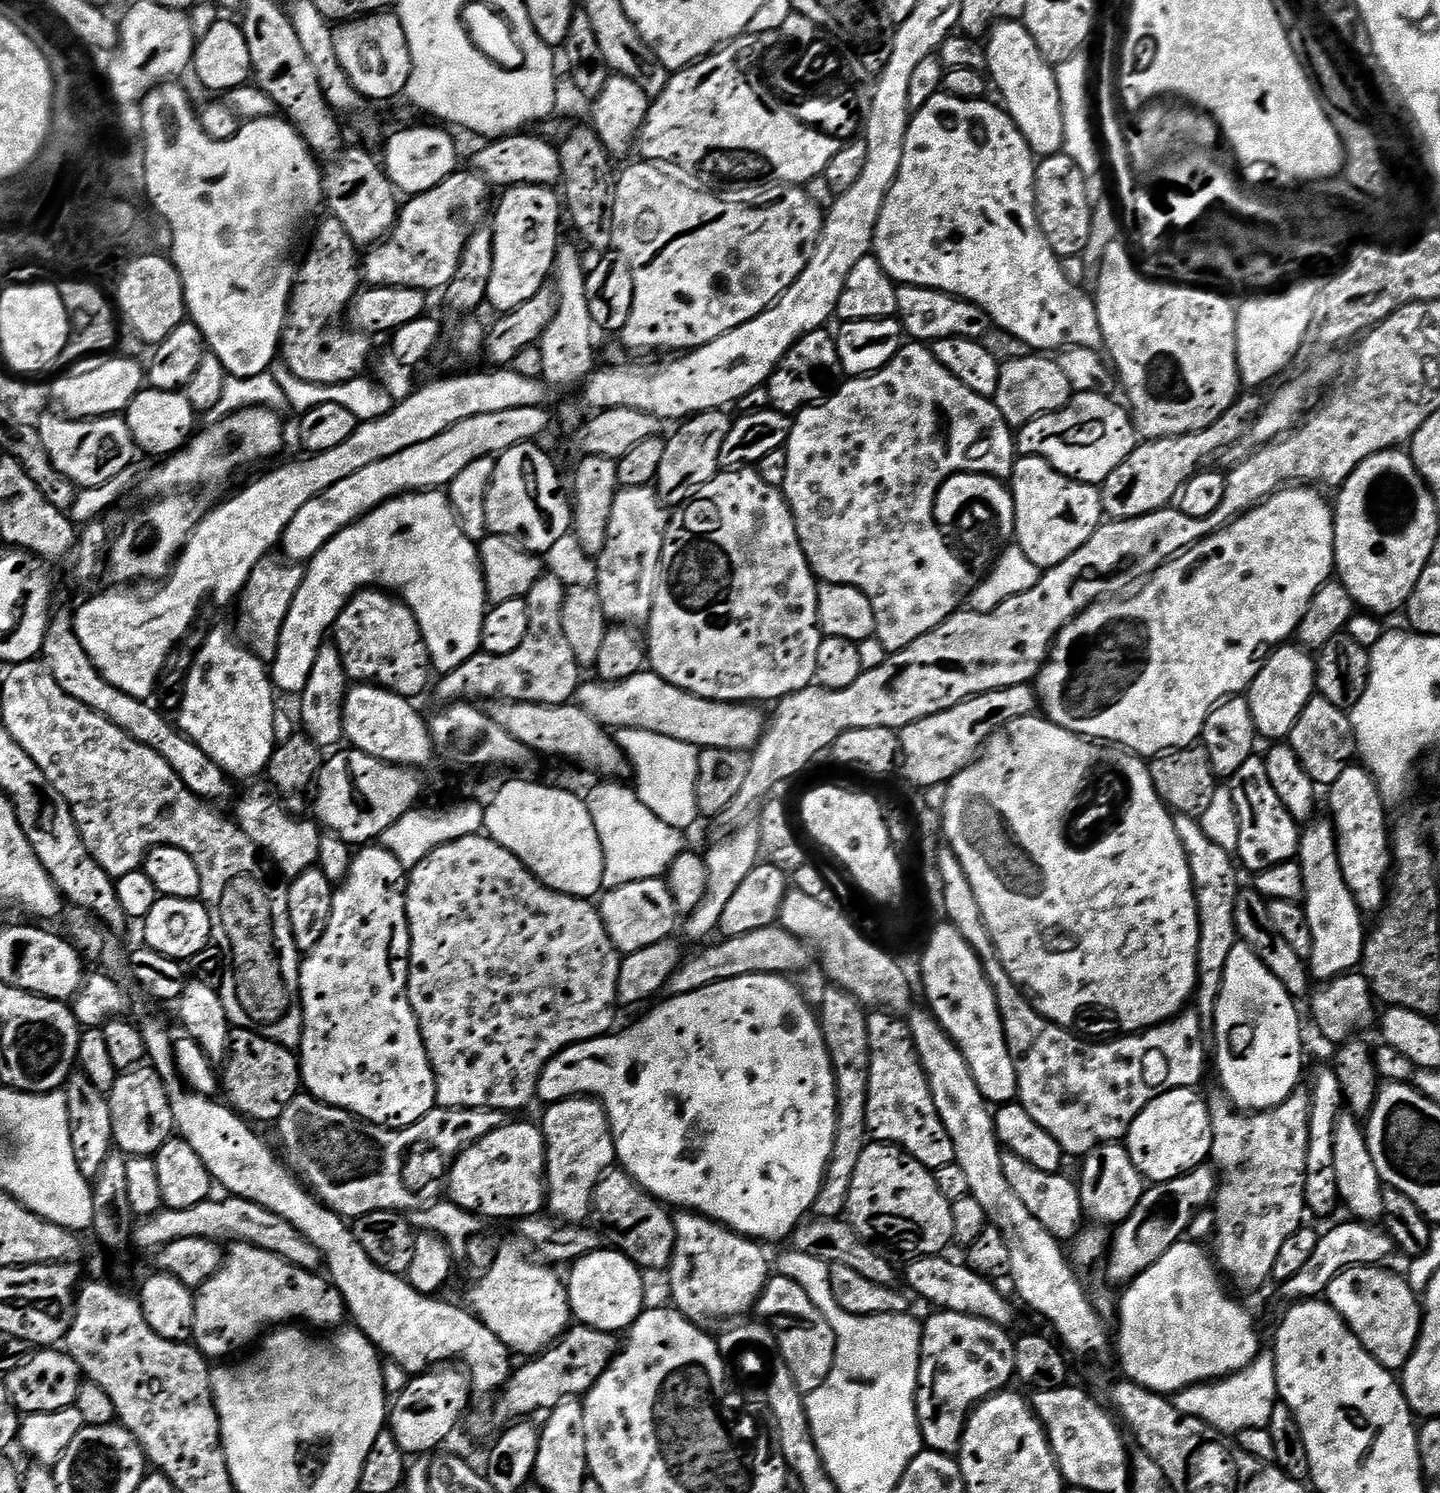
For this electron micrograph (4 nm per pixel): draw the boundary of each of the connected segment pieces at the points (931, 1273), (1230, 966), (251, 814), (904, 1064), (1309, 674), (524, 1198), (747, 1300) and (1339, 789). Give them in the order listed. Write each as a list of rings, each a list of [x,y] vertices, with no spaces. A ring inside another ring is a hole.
[[[941,1254],[909,1259],[908,1269],[902,1272],[902,1280],[905,1280],[926,1303],[933,1304],[933,1309],[977,1316],[996,1324],[999,1328],[1011,1329],[1016,1320],[1016,1312],[1012,1309],[1011,1302],[996,1289],[997,1285],[978,1275],[967,1263],[955,1264],[954,1261],[947,1260],[948,1258],[947,1255]]]
[[[1243,942],[1236,943],[1234,950],[1230,950],[1230,958],[1226,958],[1226,970],[1222,978],[1222,990],[1216,1000],[1216,1019],[1214,1021],[1214,1029],[1216,1028],[1216,1072],[1220,1075],[1221,1086],[1224,1087],[1221,1088],[1223,1095],[1232,1101],[1233,1109],[1244,1114],[1268,1112],[1271,1108],[1280,1107],[1282,1102],[1286,1102],[1286,1098],[1290,1098],[1292,1092],[1301,1087],[1300,1075],[1304,1072],[1304,1040],[1300,1037],[1300,1012],[1296,1009],[1296,1004],[1297,1001],[1286,990],[1286,986],[1282,986],[1282,982],[1278,982],[1278,978],[1274,978],[1274,974],[1270,974],[1270,970],[1262,962],[1262,958],[1258,958],[1258,954],[1254,954],[1250,945]]]
[[[252,788],[240,801],[237,799],[234,819],[250,838],[250,842],[254,842],[258,850],[263,850],[265,853],[268,851],[276,863],[277,870],[282,875],[288,876],[289,881],[293,881],[319,865],[322,832],[311,819],[299,820],[301,818],[299,815],[289,812],[285,805],[271,791],[269,792]]]
[[[876,1010],[868,1017],[868,1033],[870,1086],[866,1102],[866,1122],[871,1139],[895,1144],[933,1170],[954,1164],[954,1142],[950,1142],[934,1106],[928,1075],[920,1064],[916,1043],[912,1040],[912,1032],[907,1023],[899,1015]]]
[[[1295,643],[1281,644],[1268,657],[1246,693],[1257,733],[1263,739],[1265,736],[1268,742],[1287,741],[1288,735],[1294,730],[1294,722],[1298,722],[1302,710],[1306,710],[1317,692],[1316,660]]]
[[[506,1122],[503,1127],[494,1130],[478,1142],[465,1148],[457,1156],[446,1177],[446,1192],[451,1203],[462,1210],[488,1220],[513,1220],[519,1222],[529,1216],[538,1216],[546,1208],[546,1146],[544,1134],[532,1124],[512,1124]]]
[[[681,1211],[675,1217],[675,1222],[676,1246],[666,1275],[672,1279],[673,1301],[671,1300],[671,1303],[676,1311],[681,1312],[687,1320],[695,1320],[701,1326],[707,1325],[707,1320],[736,1322],[747,1317],[744,1315],[755,1309],[770,1279],[770,1256],[768,1260],[767,1254],[764,1253],[765,1245],[750,1240],[747,1236],[740,1236],[737,1232],[731,1232],[723,1224],[711,1220],[709,1216],[702,1216],[695,1212]]]
[[[1349,766],[1342,770],[1338,782],[1328,789],[1328,808],[1332,827],[1336,829],[1336,845],[1346,886],[1356,899],[1361,913],[1379,913],[1386,899],[1386,881],[1392,871],[1390,823],[1384,813],[1386,801],[1380,795],[1376,779],[1363,766]],[[1357,767],[1357,768],[1356,768]]]

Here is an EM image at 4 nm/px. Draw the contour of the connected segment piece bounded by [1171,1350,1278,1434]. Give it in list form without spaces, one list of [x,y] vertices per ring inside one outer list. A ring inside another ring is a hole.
[[[1261,1351],[1256,1361],[1241,1372],[1235,1372],[1233,1376],[1226,1376],[1223,1380],[1184,1388],[1175,1393],[1171,1401],[1181,1414],[1198,1418],[1217,1432],[1239,1434],[1251,1428],[1267,1428],[1270,1414],[1274,1414],[1274,1406],[1278,1402],[1276,1357],[1271,1351]]]

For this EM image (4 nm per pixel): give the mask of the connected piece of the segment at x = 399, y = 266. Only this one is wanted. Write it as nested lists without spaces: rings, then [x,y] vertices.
[[[457,170],[451,172],[434,190],[426,190],[422,194],[411,197],[401,207],[400,215],[392,231],[371,249],[369,256],[362,260],[362,276],[373,288],[416,288],[419,292],[433,294],[447,289],[448,283],[458,274],[458,262],[462,262],[462,250],[466,250],[466,242],[485,223],[484,215],[489,215],[488,192],[490,185],[477,172]]]

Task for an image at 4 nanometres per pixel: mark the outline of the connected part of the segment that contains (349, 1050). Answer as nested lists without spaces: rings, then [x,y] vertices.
[[[364,846],[353,855],[352,866],[348,871],[348,877],[344,883],[335,889],[332,898],[332,913],[330,914],[330,922],[326,926],[326,934],[322,934],[322,942],[318,942],[318,946],[314,946],[312,951],[303,957],[300,966],[300,1005],[304,1011],[304,1029],[302,1030],[302,1038],[300,1039],[300,1047],[298,1049],[298,1059],[300,1061],[300,1079],[303,1087],[306,1089],[307,1095],[312,1096],[315,1100],[321,1100],[323,1104],[329,1104],[335,1108],[346,1110],[352,1116],[356,1116],[359,1120],[367,1120],[369,1124],[377,1124],[379,1128],[409,1128],[414,1126],[414,1122],[421,1120],[426,1114],[430,1114],[432,1109],[437,1107],[436,1102],[436,1079],[432,1073],[430,1066],[430,1058],[426,1054],[426,1046],[424,1039],[420,1033],[418,1026],[418,1018],[414,1014],[414,1010],[410,1006],[410,998],[408,997],[408,955],[410,954],[410,930],[408,929],[408,915],[406,914],[406,898],[408,897],[408,876],[406,869],[398,862],[398,858],[394,858],[394,854],[390,854],[385,848],[379,846]]]

